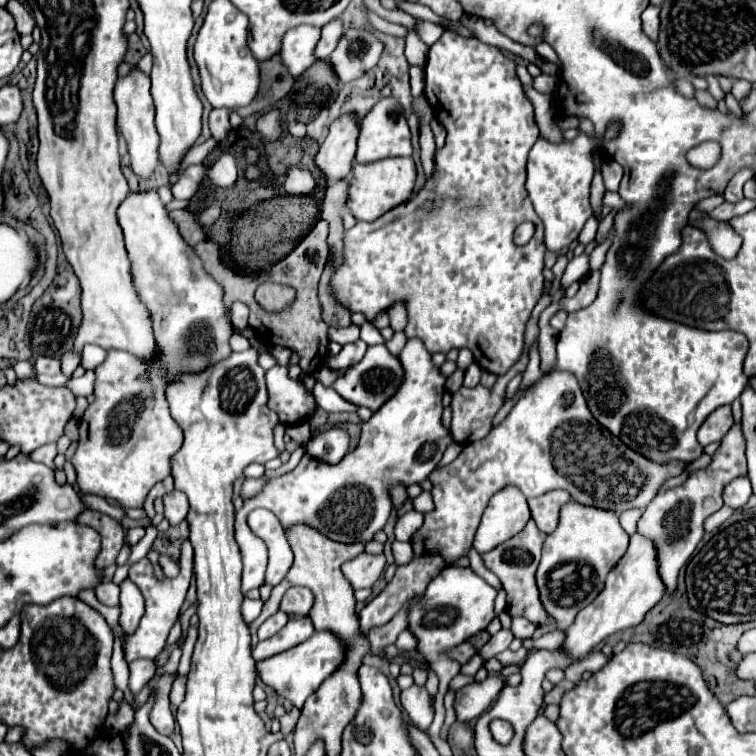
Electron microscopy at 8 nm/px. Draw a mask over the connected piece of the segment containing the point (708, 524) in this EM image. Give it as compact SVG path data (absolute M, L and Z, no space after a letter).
M721 507L717 513L713 513L711 517L707 517L705 519L705 531L713 532L720 528L722 524L725 522L725 519L729 519L731 517L731 513L733 513L733 509L727 509L727 507Z

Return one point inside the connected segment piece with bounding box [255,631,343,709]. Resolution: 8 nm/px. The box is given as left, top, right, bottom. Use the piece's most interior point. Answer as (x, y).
(296, 673)

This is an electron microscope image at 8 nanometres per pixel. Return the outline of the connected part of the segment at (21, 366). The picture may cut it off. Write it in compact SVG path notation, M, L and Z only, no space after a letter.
M17 361L17 363L13 365L13 369L15 369L15 373L17 373L19 379L35 377L35 367L33 367L31 363L27 363L27 361Z

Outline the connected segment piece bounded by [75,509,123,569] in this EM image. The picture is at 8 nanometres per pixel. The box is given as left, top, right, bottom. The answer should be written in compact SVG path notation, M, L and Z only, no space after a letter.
M89 509L79 513L75 521L87 527L93 527L101 535L101 551L99 551L99 557L95 557L95 567L103 569L113 565L117 553L123 547L123 529L119 529L119 523L99 511L89 511Z

